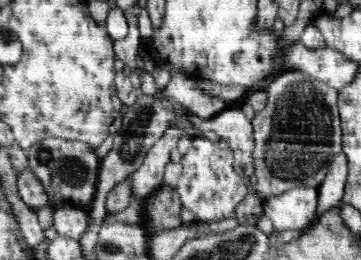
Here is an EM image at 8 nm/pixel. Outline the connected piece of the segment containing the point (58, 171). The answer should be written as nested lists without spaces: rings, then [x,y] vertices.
[[[51,137],[35,143],[25,152],[28,157],[27,169],[42,181],[48,195],[49,206],[86,209],[93,203],[101,165],[101,159],[95,155],[93,148],[81,141]]]

